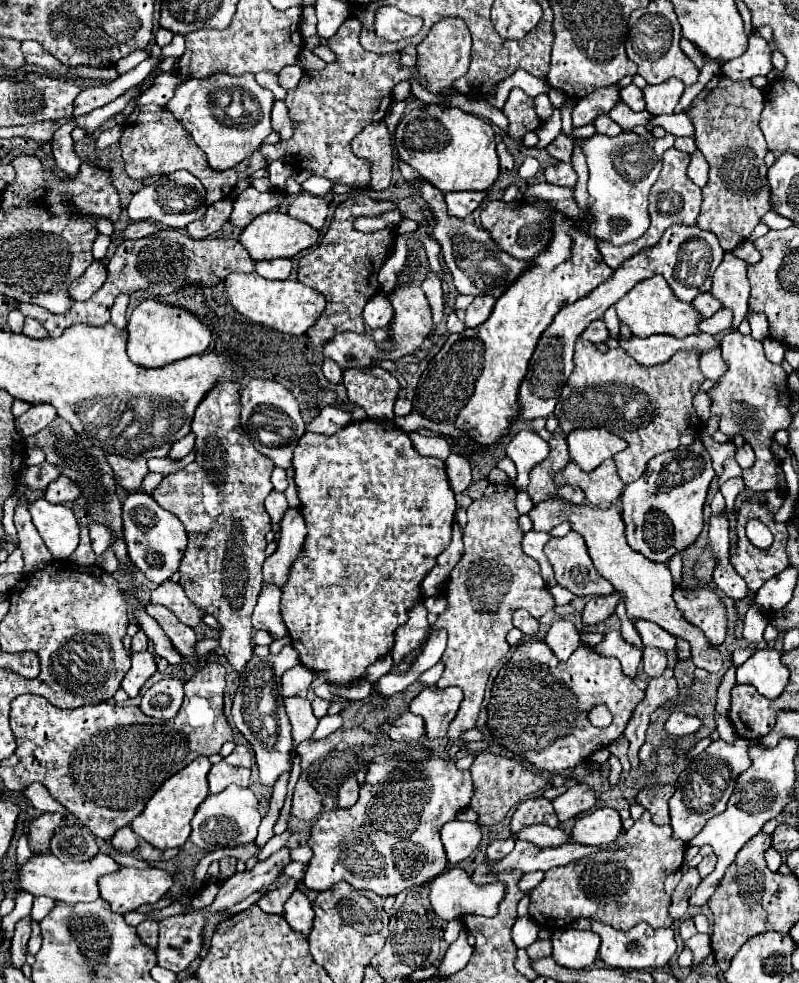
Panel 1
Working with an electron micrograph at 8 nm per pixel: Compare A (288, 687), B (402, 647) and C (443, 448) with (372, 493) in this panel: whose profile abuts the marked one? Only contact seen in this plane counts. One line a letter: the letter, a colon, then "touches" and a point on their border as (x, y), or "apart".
A: touches (307, 668)
B: touches (402, 625)
C: touches (419, 452)

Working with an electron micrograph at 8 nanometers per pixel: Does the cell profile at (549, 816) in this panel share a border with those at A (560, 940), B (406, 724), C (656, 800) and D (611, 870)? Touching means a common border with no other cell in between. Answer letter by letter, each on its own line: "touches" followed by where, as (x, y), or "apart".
A: apart
B: apart
C: apart
D: apart

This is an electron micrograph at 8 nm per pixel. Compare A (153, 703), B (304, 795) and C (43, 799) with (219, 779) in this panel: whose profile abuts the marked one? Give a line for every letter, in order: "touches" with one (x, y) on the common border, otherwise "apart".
A: apart
B: apart
C: apart

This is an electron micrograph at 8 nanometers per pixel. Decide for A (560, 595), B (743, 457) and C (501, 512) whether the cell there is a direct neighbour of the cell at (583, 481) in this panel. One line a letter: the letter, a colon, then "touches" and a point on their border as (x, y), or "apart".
A: apart
B: apart
C: apart

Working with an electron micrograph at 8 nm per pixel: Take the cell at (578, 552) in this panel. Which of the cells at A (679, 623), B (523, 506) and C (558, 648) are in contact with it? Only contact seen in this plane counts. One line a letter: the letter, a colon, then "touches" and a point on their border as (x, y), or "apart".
A: touches (591, 559)
B: apart
C: apart

